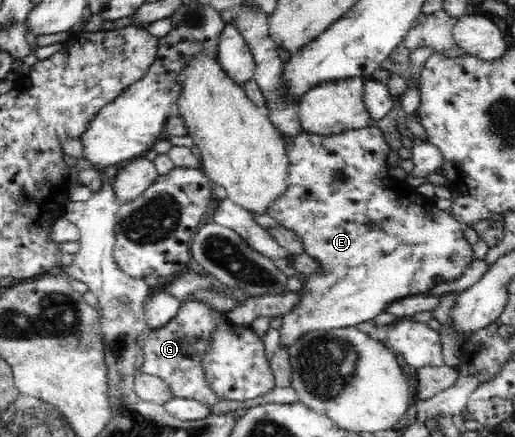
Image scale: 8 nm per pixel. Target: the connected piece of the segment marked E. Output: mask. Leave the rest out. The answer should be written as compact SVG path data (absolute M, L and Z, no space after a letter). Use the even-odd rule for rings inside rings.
M376 125L344 131L337 135L317 135L303 131L297 137L285 139L285 148L287 148L287 158L289 158L289 187L285 189L285 193L281 197L277 197L271 203L271 207L267 209L267 214L275 218L281 226L295 232L301 240L303 248L305 248L304 252L319 262L319 271L307 275L303 288L299 291L299 293L302 293L301 302L290 313L282 317L283 325L279 329L279 332L281 332L280 346L283 346L285 350L288 351L298 341L301 335L318 330L351 327L351 325L357 325L357 323L363 323L363 321L372 321L379 314L385 313L385 309L393 302L407 297L426 295L439 281L457 281L463 275L463 271L465 271L467 265L475 260L473 248L471 248L471 244L463 236L465 225L458 222L451 213L449 214L449 212L438 209L435 206L434 198L420 198L416 187L409 186L409 191L407 191L407 183L405 184L405 189L395 187L393 177L389 175L390 169L387 164L387 155L389 155L391 149L387 141L385 141L381 129ZM334 173L339 173L339 180L333 179Z

